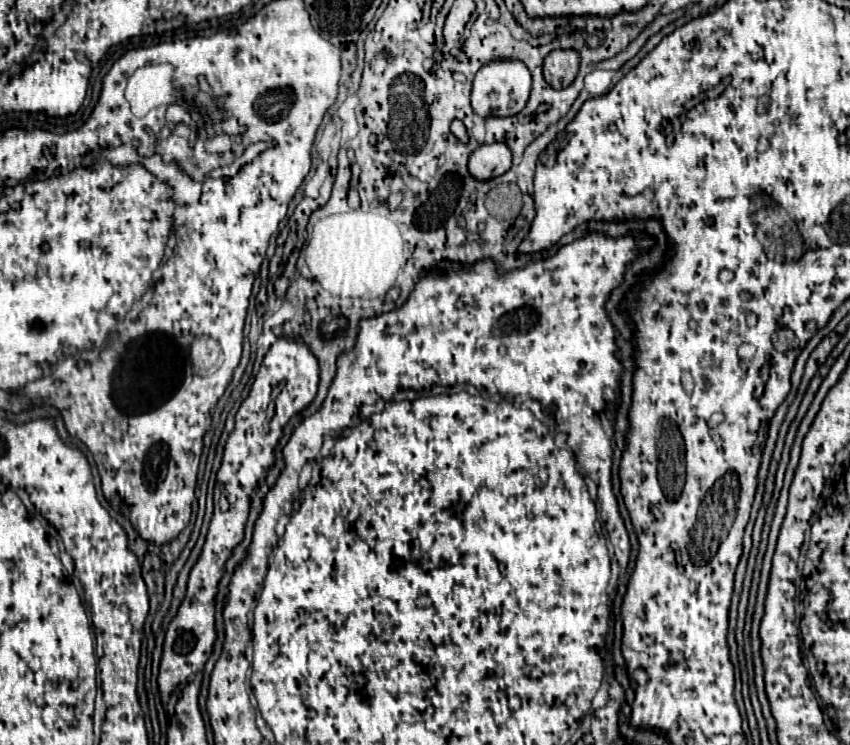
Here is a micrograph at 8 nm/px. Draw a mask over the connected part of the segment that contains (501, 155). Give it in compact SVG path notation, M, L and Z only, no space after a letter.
M484 144L470 154L468 168L476 180L492 180L512 166L512 154L506 144Z

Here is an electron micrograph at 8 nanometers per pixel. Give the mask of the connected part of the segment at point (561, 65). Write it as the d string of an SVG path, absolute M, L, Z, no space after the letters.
M552 50L544 58L544 80L552 88L566 88L578 74L580 56L574 50Z

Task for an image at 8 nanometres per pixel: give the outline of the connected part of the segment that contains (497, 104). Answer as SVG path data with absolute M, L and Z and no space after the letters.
M494 60L478 70L472 86L472 108L474 114L482 120L486 118L506 118L516 116L522 112L530 96L530 72L522 62L510 62L510 60Z

